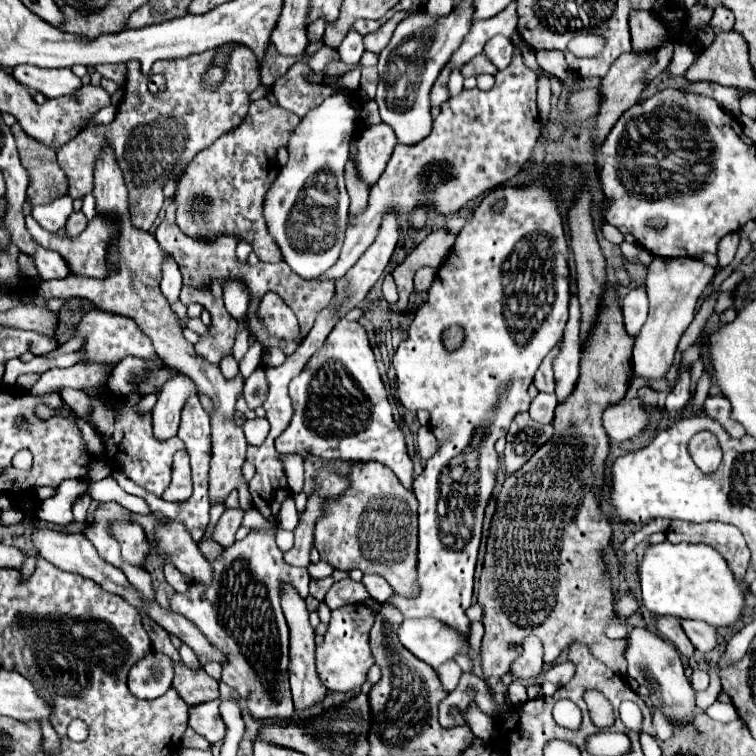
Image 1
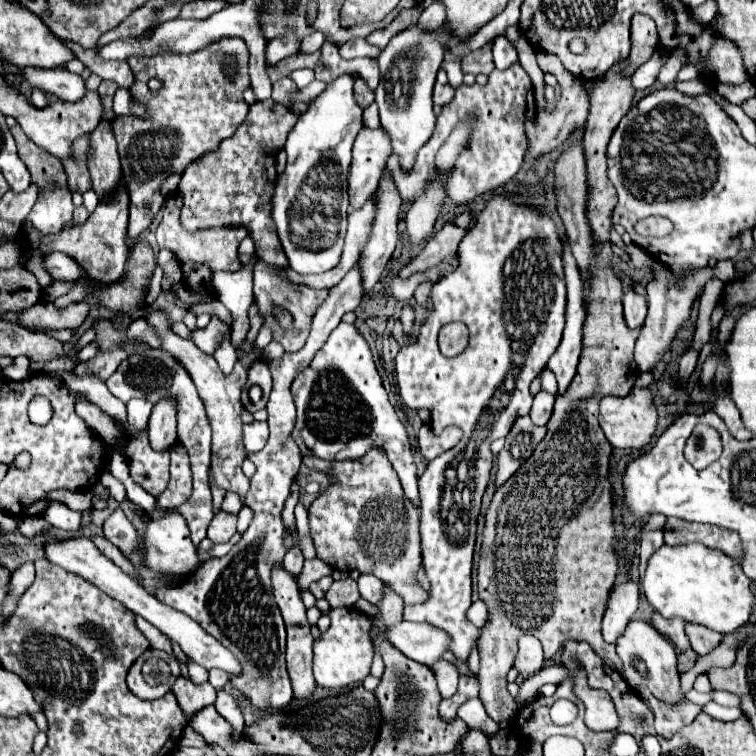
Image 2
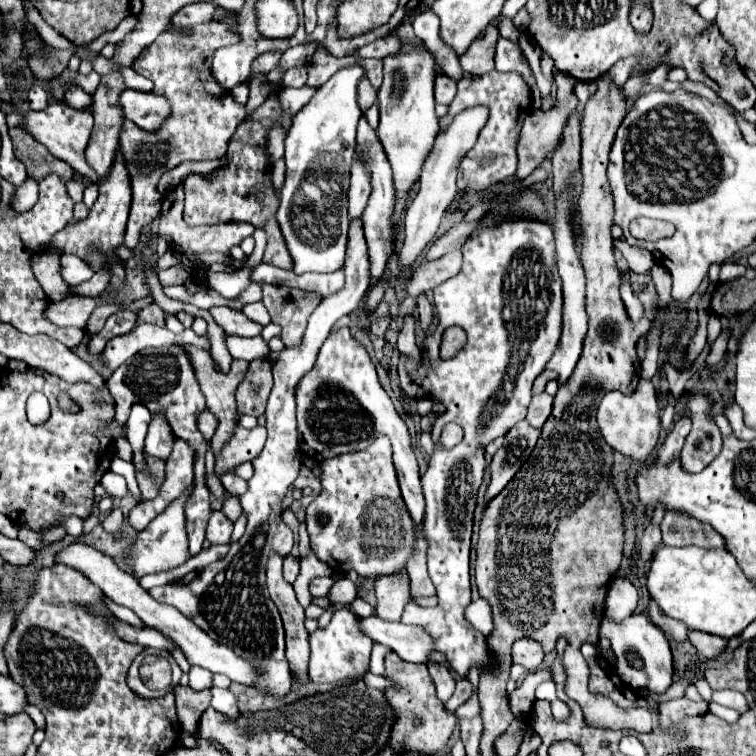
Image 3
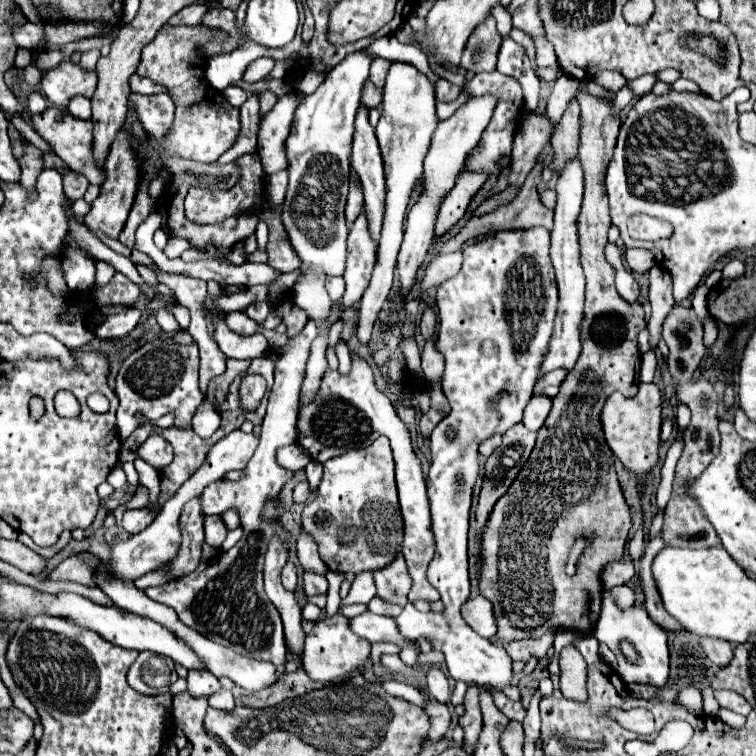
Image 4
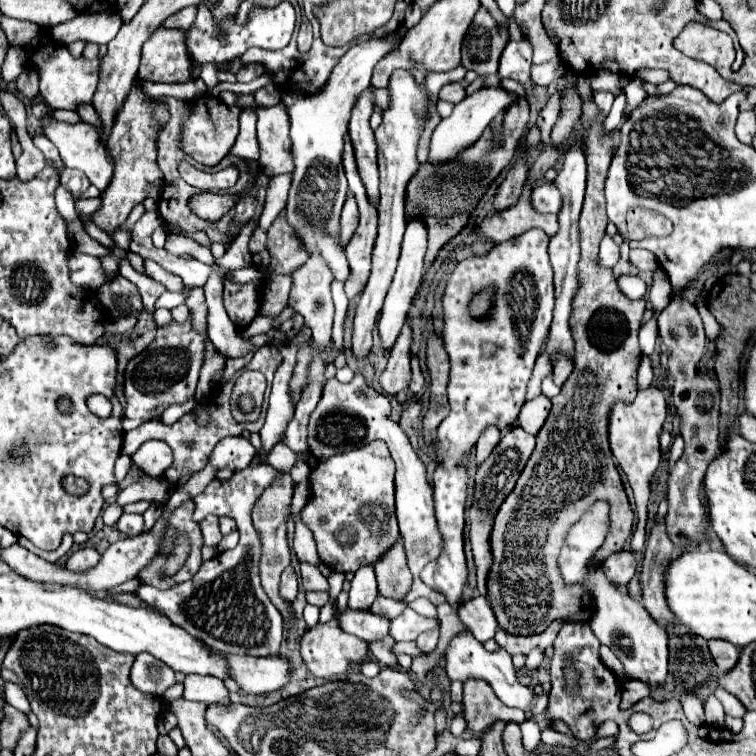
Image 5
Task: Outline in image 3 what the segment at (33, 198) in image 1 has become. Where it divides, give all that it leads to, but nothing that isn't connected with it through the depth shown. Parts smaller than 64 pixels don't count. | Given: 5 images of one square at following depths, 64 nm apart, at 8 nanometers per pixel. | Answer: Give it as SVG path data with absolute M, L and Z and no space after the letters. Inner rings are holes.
M10 128L10 138L14 144L14 154L20 162L24 162L28 174L36 180L42 180L42 176L46 176L48 172L58 172L60 178L64 182L68 182L74 176L74 170L58 160L56 156L52 156L44 146L40 146L30 134L26 134L20 128Z

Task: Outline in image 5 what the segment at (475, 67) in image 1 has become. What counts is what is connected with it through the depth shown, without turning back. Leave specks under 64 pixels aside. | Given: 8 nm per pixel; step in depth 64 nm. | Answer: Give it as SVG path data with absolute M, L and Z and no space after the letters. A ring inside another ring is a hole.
M480 8L464 36L462 66L476 74L496 74L504 46L510 40L508 28L500 28L486 8Z

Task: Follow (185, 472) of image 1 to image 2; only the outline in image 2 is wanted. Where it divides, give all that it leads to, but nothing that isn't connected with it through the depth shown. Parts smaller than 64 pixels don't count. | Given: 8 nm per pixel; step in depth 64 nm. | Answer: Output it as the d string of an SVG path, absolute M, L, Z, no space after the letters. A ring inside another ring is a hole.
M176 444L170 450L170 482L166 490L156 498L156 506L160 510L176 508L184 504L192 492L192 472L190 472L190 458L182 444Z

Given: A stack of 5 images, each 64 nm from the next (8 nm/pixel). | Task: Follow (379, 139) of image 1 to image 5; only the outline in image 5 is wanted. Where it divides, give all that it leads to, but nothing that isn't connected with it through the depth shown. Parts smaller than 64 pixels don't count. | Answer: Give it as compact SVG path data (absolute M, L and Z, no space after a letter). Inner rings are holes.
M352 196L346 198L346 204L342 208L340 214L340 232L338 232L338 242L342 248L346 248L348 240L352 238L352 232L356 230L358 224L358 208L356 208L356 200Z

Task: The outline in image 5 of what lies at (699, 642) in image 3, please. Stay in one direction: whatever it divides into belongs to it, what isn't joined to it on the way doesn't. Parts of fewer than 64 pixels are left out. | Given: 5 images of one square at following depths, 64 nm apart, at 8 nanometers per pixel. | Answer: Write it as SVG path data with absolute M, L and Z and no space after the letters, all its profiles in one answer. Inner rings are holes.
M710 640L708 646L714 662L722 672L730 672L736 666L736 660L740 658L740 650L734 644L728 644L726 640Z

